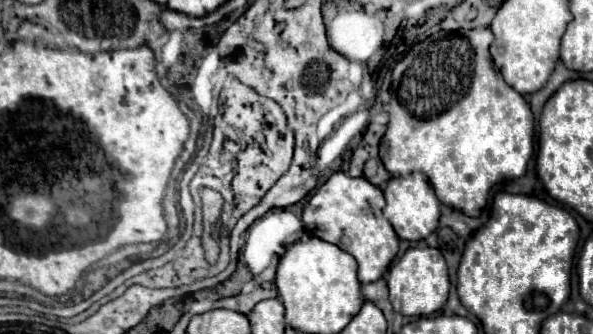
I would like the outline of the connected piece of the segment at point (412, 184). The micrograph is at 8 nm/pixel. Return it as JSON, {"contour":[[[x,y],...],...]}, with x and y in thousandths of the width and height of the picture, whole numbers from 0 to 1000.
{"contour":[[[703,515],[690,521],[690,527],[663,527],[649,563],[649,599],[653,599],[653,617],[646,623],[646,641],[659,665],[659,677],[666,683],[669,707],[680,719],[693,719],[693,725],[713,719],[740,671],[744,605],[737,599],[734,569],[720,545],[720,533]]]}

